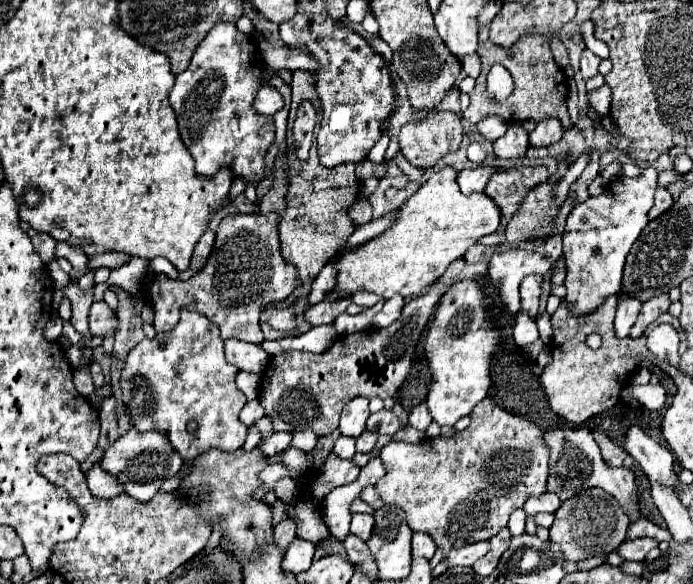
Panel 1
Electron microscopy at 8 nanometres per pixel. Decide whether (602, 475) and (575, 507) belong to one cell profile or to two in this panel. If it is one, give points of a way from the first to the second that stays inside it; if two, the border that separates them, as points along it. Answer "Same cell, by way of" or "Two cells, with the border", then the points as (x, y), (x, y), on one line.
Two cells, with the border (562, 503), (569, 500), (580, 490), (601, 488), (616, 498), (619, 505), (622, 506), (630, 517), (631, 522)

